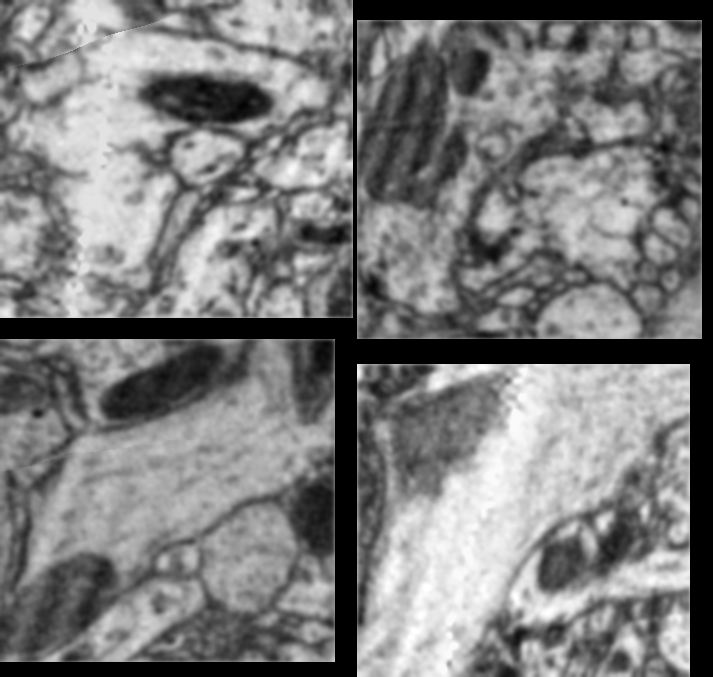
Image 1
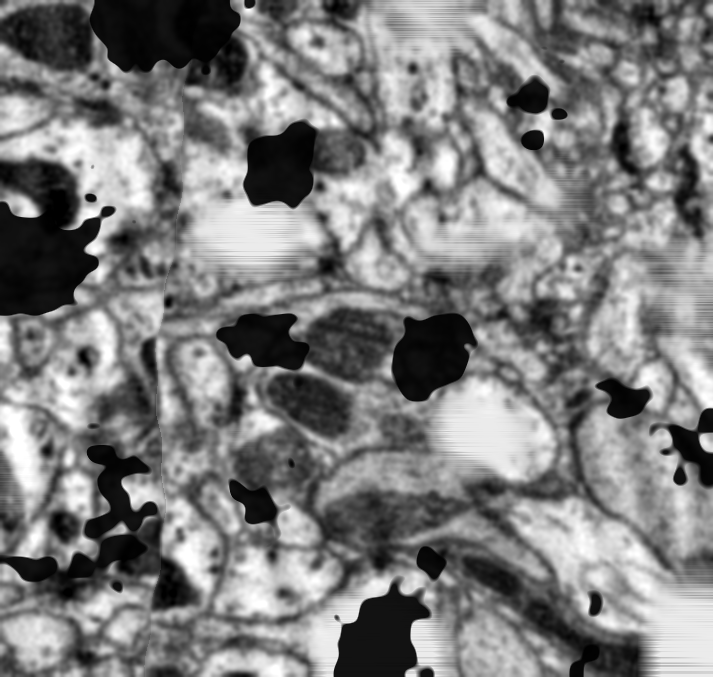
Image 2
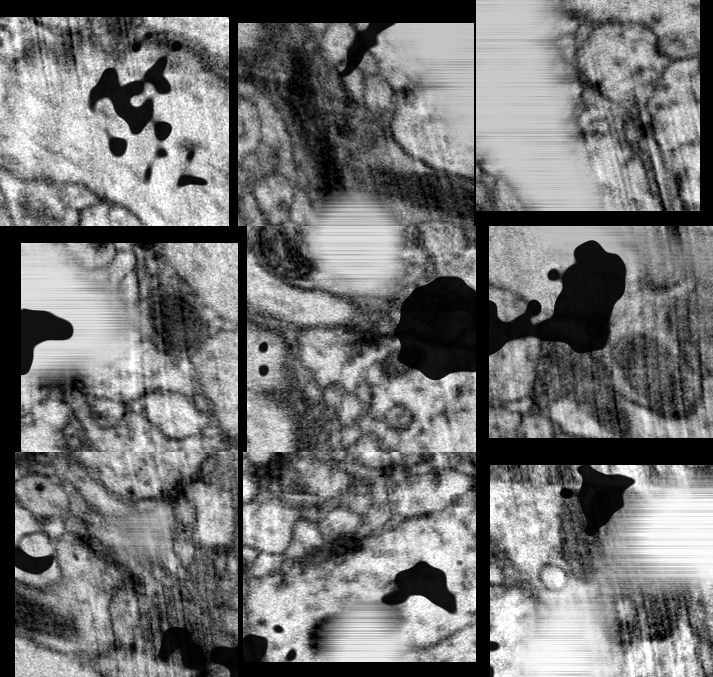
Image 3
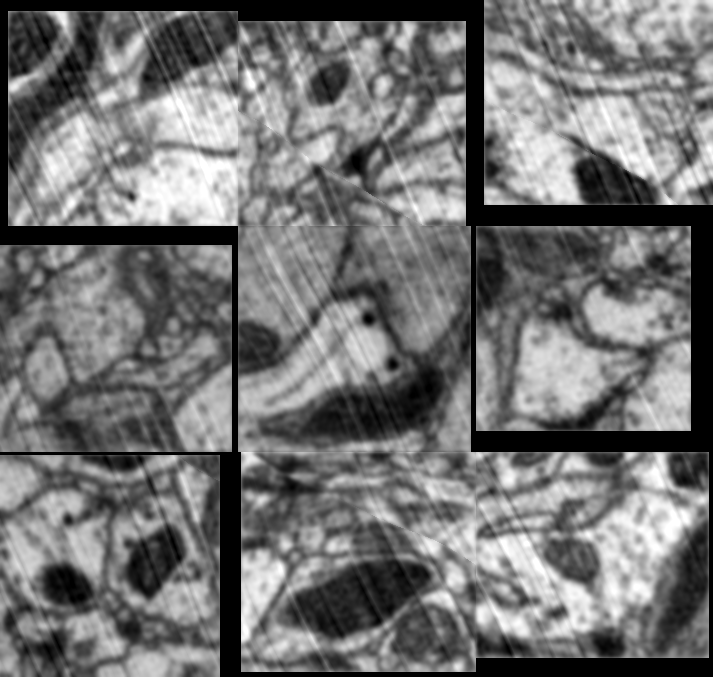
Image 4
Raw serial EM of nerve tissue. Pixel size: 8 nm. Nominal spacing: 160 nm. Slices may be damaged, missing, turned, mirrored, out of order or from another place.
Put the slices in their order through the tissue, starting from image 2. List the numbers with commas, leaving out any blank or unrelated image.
2, 4, 3, 1

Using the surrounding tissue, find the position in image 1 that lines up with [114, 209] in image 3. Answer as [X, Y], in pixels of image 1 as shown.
[546, 548]

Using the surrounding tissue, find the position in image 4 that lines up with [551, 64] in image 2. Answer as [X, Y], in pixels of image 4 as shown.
[372, 71]

